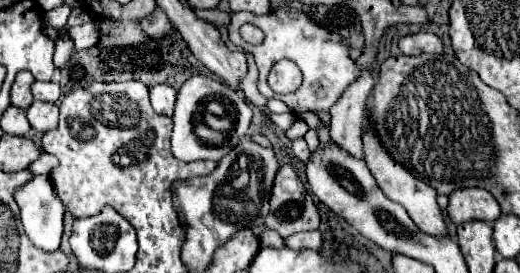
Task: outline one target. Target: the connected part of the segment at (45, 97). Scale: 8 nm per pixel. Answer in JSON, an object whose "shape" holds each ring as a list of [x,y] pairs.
{"shape":[[[35,81],[35,83],[31,85],[31,93],[33,93],[33,97],[35,97],[37,101],[51,101],[51,103],[55,103],[55,101],[59,101],[59,97],[61,97],[61,87],[59,87],[59,83],[55,83],[55,81],[47,81],[47,83]]]}

